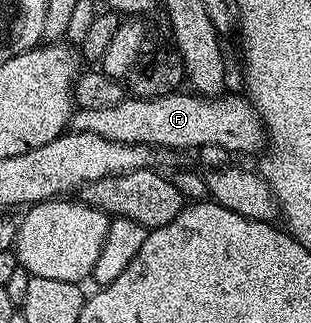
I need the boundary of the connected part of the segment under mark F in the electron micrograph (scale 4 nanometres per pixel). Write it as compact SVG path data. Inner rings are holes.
M193 91L185 92L168 93L162 97L130 96L111 107L78 108L72 114L71 125L76 132L99 135L115 143L150 147L162 145L165 149L200 151L204 145L214 145L223 147L231 155L237 155L253 153L266 144L265 125L248 96L236 97L229 92L224 95L198 95Z

